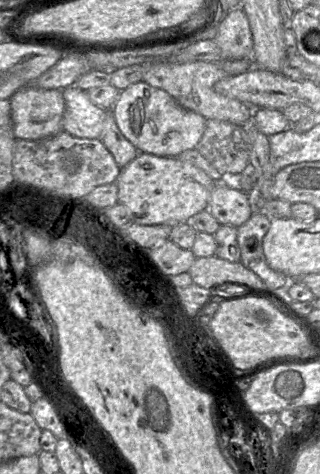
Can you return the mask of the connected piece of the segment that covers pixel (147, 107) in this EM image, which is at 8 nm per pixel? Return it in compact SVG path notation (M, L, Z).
M140 81L120 91L111 108L117 127L140 153L160 157L177 157L183 151L196 149L204 130L206 119L182 107L166 91Z

